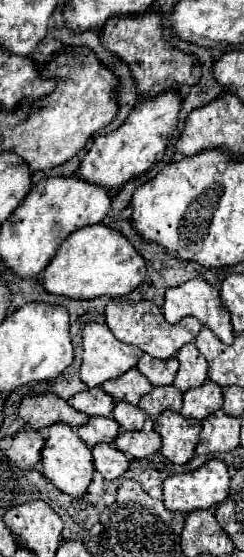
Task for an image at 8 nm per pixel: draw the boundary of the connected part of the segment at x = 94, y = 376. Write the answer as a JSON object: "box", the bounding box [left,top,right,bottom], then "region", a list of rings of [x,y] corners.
{"box":[80,323,142,387],"region":[[[86,323],[82,329],[84,353],[80,365],[80,379],[88,387],[102,385],[108,379],[120,377],[126,369],[136,367],[142,349],[118,341],[106,323]]]}

